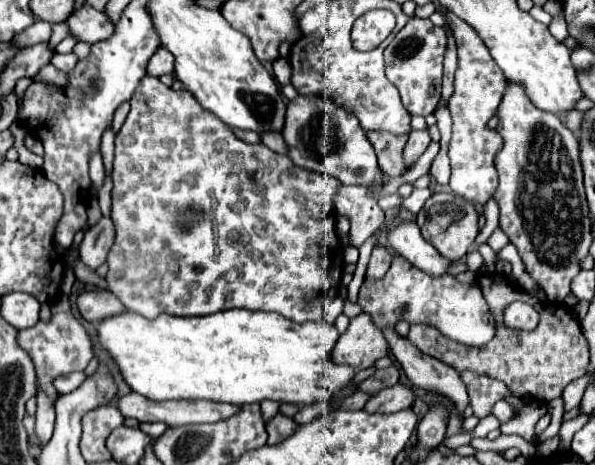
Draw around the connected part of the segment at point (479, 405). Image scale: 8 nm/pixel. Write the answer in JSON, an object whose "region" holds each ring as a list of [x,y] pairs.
{"region":[[[461,372],[461,380],[467,386],[469,402],[471,402],[473,410],[475,410],[477,418],[485,418],[489,414],[491,406],[497,400],[513,396],[511,390],[507,388],[507,384],[499,382],[497,378],[489,378],[489,376],[475,374],[475,372]]]}

